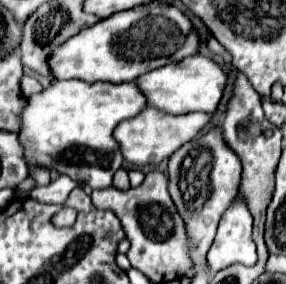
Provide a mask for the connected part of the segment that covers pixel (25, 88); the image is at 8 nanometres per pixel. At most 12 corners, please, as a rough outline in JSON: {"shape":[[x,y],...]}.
{"shape":[[25,75],[21,91],[31,97],[41,91],[41,83],[35,77]]}

